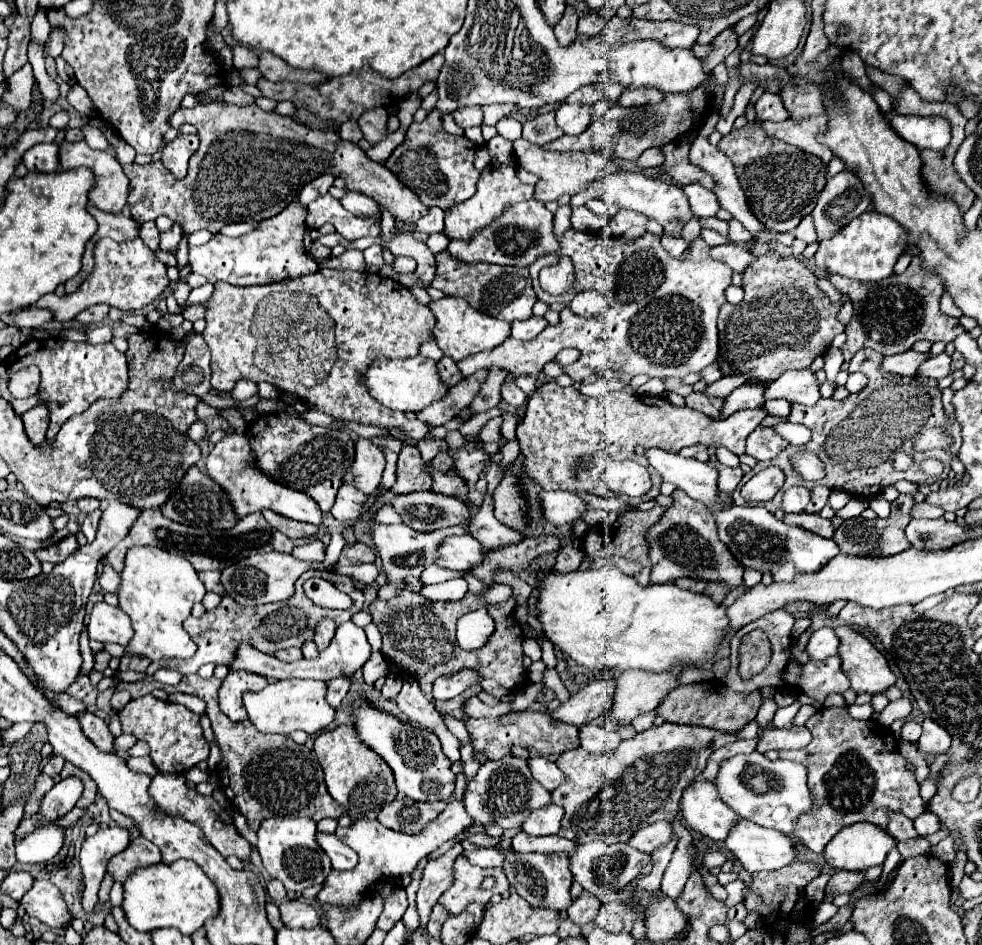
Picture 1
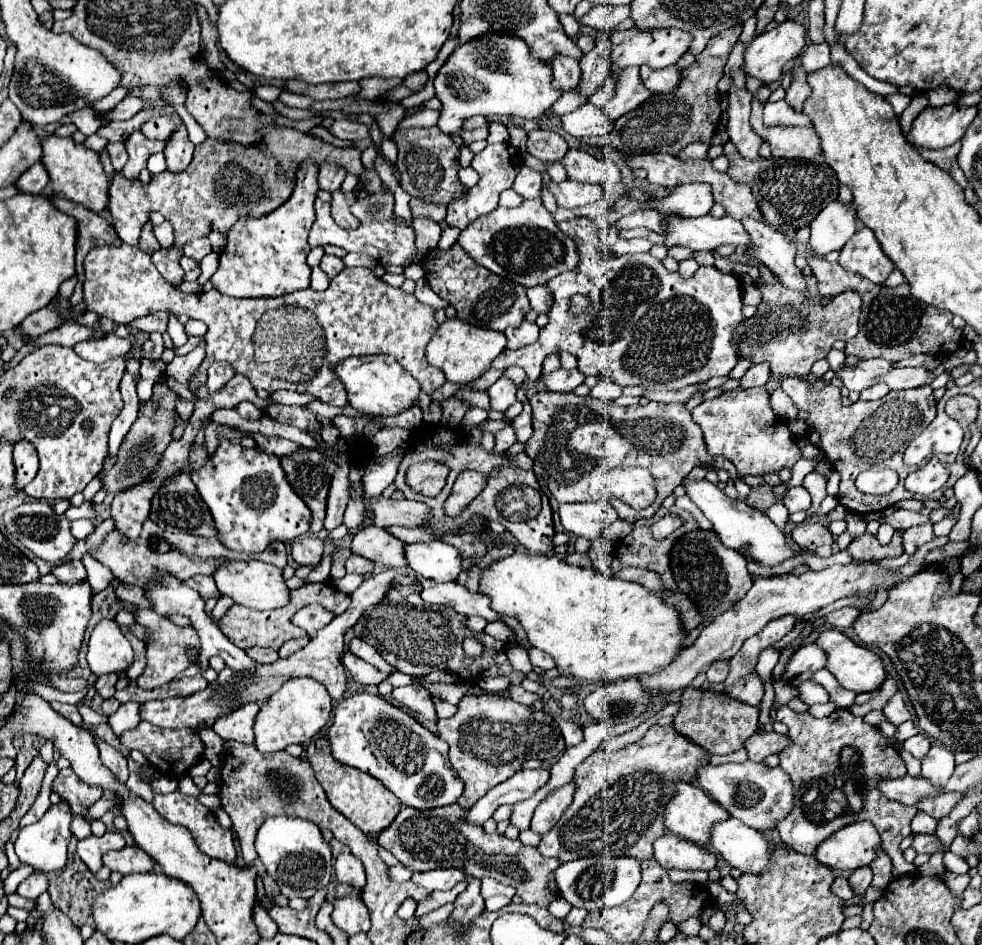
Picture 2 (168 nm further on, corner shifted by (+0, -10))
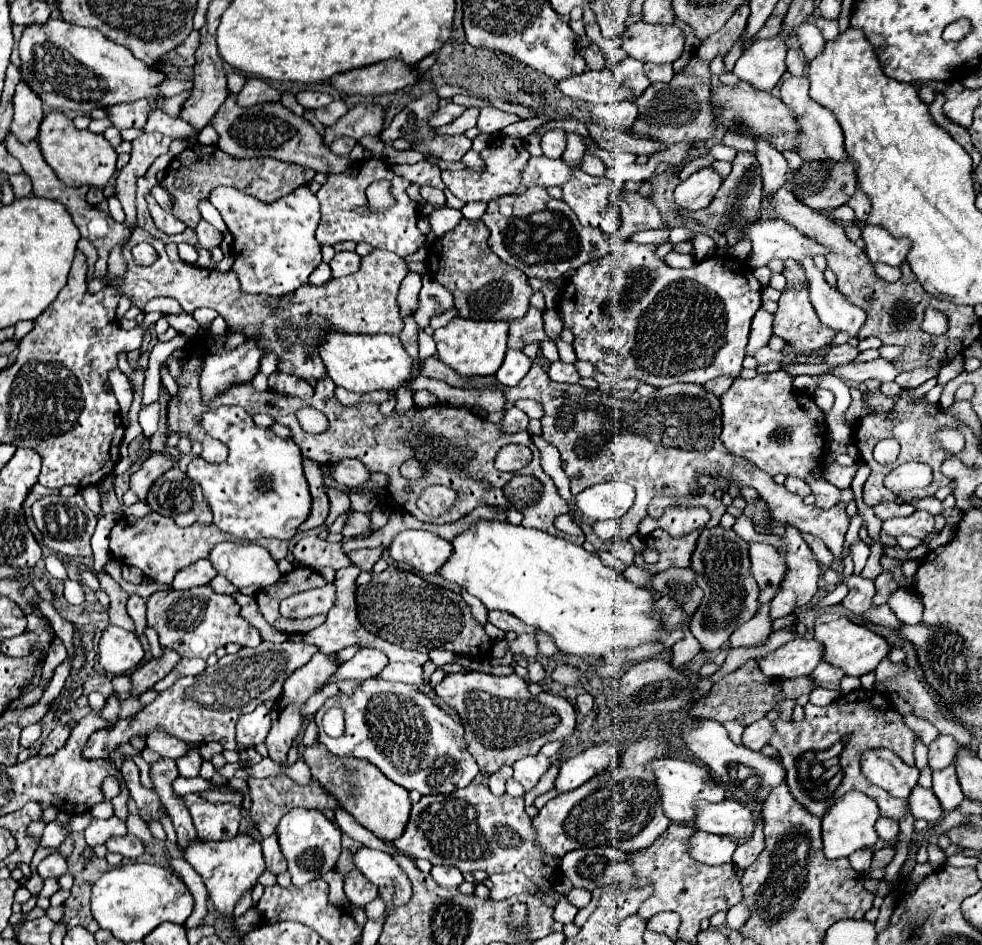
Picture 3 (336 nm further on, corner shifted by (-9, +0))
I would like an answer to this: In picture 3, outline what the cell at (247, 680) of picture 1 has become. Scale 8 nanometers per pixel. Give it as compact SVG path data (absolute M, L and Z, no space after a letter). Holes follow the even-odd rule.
M261 704L253 712L239 716L239 720L237 720L237 742L251 748L251 746L255 746L267 738L269 726L271 726L269 710L265 708L265 704Z

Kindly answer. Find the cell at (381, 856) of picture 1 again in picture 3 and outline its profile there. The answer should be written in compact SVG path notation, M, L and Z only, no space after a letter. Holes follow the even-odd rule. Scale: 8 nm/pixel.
M541 752L535 754L535 756L527 756L527 758L521 758L513 764L513 770L515 770L515 780L519 784L523 784L526 791L531 790L541 776L547 774L547 770L551 768L551 758L543 756Z

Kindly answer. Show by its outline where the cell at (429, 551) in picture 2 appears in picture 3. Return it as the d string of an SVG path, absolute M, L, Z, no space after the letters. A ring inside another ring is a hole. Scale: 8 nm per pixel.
M479 522L467 532L455 536L451 542L441 538L435 532L405 530L393 539L388 549L395 562L421 570L423 574L437 572L437 568L441 568L441 564L449 560L439 570L443 578L447 578L449 582L461 588L467 588L467 592L477 596L487 608L509 612L517 616L519 620L523 620L525 624L545 632L547 636L553 638L555 646L569 656L605 660L609 654L617 650L633 650L649 642L657 644L663 638L661 620L653 616L655 614L653 608L657 602L653 590L625 580L613 568L603 564L603 560L597 554L587 552L565 538L553 538L551 534L543 530L533 530L533 528L523 528L523 526L503 524L503 522L499 524Z

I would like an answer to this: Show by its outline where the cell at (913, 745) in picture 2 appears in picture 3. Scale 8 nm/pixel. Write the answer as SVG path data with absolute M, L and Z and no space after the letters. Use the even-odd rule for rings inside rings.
M937 736L931 744L929 744L929 766L931 770L941 770L945 766L949 766L955 758L959 750L959 744L953 736Z

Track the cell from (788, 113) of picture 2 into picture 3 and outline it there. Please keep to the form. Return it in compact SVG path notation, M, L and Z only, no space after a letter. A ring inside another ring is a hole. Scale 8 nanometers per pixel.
M791 76L789 80L783 80L779 92L781 92L781 100L799 118L799 126L801 126L803 134L799 138L797 154L801 154L805 160L827 160L827 158L845 160L845 158L849 158L845 154L845 148L843 148L843 130L841 130L839 122L835 120L835 116L827 108L823 108L815 100L811 100L811 96L809 96L809 80L805 76L803 78Z

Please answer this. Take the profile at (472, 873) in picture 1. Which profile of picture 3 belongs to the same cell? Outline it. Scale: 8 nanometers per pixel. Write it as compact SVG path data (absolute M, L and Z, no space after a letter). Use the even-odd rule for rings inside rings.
M507 872L507 874L493 874L491 876L493 900L505 900L513 894L535 894L537 886L521 872Z

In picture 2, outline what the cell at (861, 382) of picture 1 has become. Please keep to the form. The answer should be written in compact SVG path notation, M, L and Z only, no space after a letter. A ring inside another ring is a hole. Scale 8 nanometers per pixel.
M874 384L870 388L866 388L862 394L860 394L860 400L880 400L888 394L888 386L882 386L882 384Z

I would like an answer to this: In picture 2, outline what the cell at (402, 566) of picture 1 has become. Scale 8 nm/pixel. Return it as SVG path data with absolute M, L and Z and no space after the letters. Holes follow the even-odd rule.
M374 524L354 534L350 550L352 554L364 556L388 568L406 568L404 566L404 542L400 542L398 538L388 534L384 528L378 528Z

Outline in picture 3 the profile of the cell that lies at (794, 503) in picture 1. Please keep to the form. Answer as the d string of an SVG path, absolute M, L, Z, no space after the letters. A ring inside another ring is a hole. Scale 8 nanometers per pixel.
M787 478L785 480L785 488L789 492L793 492L793 494L799 494L799 496L809 496L811 494L809 484L805 480L801 480L801 478Z

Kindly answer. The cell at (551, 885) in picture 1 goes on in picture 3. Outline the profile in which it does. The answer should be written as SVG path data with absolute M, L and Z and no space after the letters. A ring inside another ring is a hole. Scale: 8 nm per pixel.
M477 774L467 788L459 788L451 794L423 796L413 804L405 832L393 844L413 858L425 858L431 864L457 866L461 872L483 870L487 876L493 876L497 872L517 870L545 892L559 872L561 858L541 852L535 834L523 798L513 798L509 794L493 796L487 788L487 776Z

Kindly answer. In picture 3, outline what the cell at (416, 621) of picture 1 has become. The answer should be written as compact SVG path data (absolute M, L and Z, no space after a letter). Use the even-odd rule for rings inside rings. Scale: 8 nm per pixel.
M389 566L381 574L373 574L369 584L359 586L357 590L357 614L363 624L363 628L387 642L393 642L401 648L407 650L417 650L417 652L431 652L431 650L447 650L453 654L471 654L477 660L489 660L491 656L491 638L485 634L483 626L471 616L471 606L461 600L461 594L435 586L421 576Z

